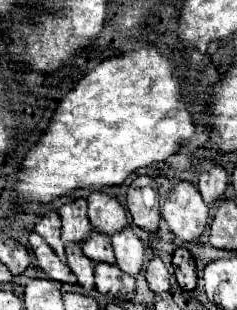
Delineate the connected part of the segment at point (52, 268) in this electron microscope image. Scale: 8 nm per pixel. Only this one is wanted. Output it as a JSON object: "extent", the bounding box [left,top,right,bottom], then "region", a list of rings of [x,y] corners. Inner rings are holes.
{"extent":[28,232,76,282],"region":[[[30,232],[28,236],[30,240],[30,248],[34,250],[36,258],[38,258],[38,266],[48,274],[48,278],[52,280],[60,280],[60,282],[76,282],[74,272],[68,268],[68,264],[64,264],[56,252],[52,252],[52,248],[48,248],[48,244],[44,242],[44,238],[36,232]]]}

